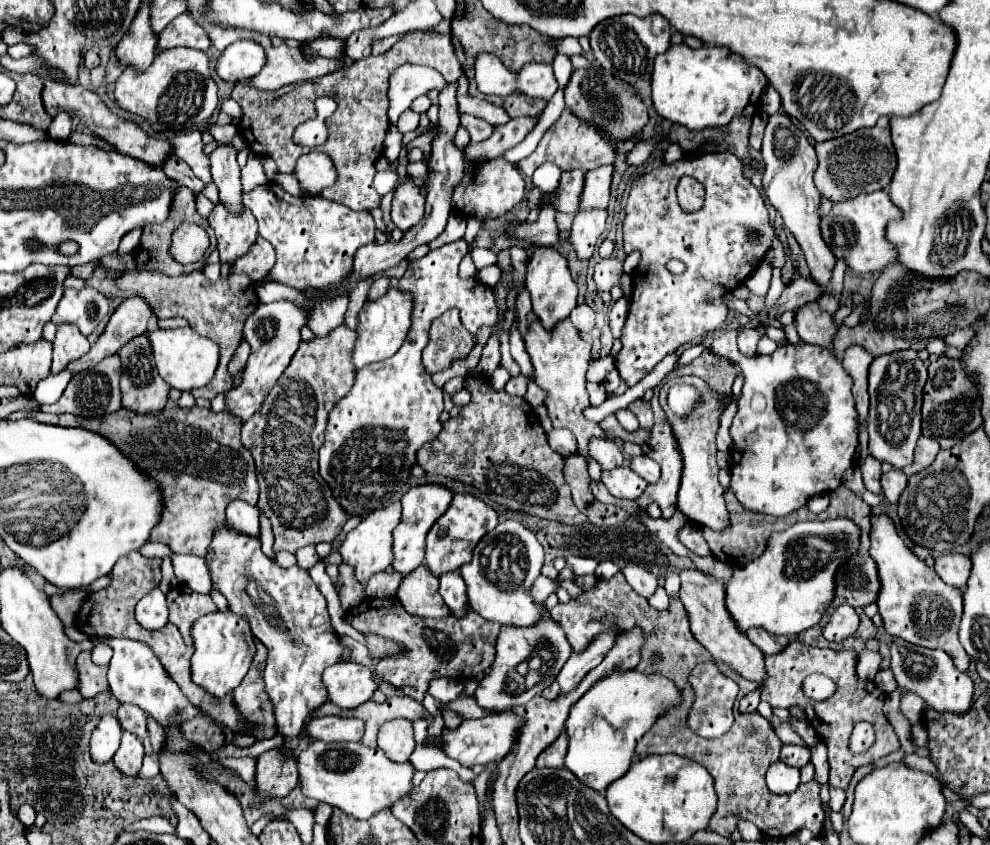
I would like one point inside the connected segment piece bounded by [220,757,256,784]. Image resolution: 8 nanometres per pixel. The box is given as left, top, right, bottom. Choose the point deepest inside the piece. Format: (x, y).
(246, 766)

